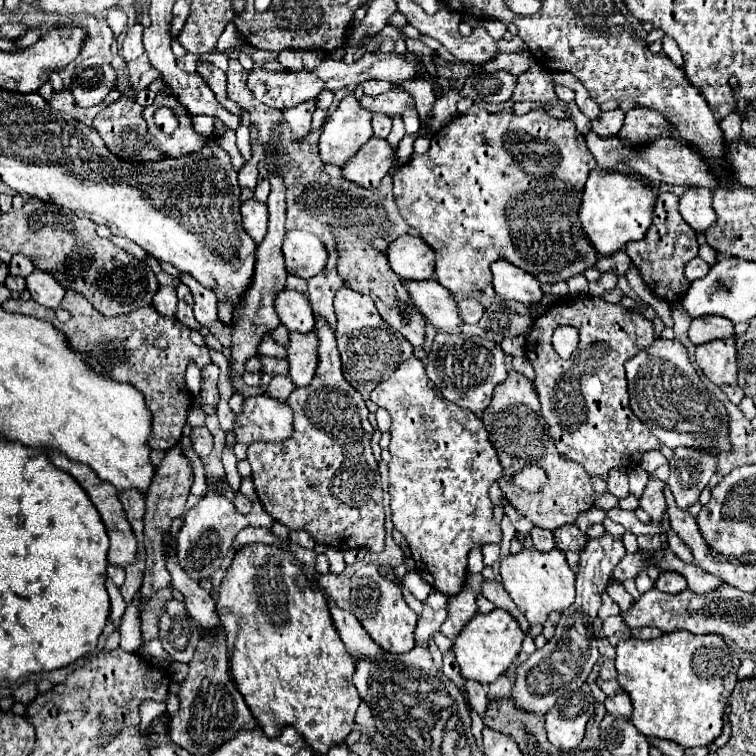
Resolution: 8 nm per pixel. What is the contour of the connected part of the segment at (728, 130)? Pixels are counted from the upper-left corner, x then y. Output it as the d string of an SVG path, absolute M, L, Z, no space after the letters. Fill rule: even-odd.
M736 108L732 114L728 114L722 122L720 122L720 128L722 128L722 132L724 132L724 136L726 138L740 138L742 136L742 132L740 132L740 124L742 124L742 114L740 114L740 110Z

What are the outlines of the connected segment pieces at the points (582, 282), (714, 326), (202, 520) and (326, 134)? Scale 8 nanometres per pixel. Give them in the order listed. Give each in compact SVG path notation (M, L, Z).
M582 274L580 276L574 276L572 280L568 280L568 288L570 288L570 294L572 296L586 294L588 292L588 280Z
M700 316L694 318L688 328L688 338L694 346L716 340L716 338L730 338L734 336L734 324L720 316Z
M208 488L204 498L190 508L184 516L182 530L178 534L178 560L180 566L188 572L188 576L200 580L206 576L214 576L214 572L220 568L224 556L228 554L236 534L246 526L265 527L270 529L274 519L264 510L260 502L255 503L248 516L242 516L236 512L234 504L222 496L218 488Z
M346 94L340 106L326 118L320 138L318 152L326 164L342 166L350 156L358 152L372 136L372 112L364 110L354 94Z

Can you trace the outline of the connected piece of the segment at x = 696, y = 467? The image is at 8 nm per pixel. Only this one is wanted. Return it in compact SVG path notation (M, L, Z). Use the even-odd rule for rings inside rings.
M674 448L674 456L668 460L668 464L668 486L676 498L678 508L688 510L716 474L718 454L706 452L702 448Z

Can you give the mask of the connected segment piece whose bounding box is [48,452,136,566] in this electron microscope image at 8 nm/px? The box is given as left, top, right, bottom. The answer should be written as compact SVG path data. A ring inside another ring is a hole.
M56 452L56 456L48 456L48 458L52 460L52 464L54 464L56 468L60 468L60 470L72 474L72 476L78 480L78 484L86 490L86 494L90 496L92 504L96 506L96 510L98 510L98 514L100 514L104 526L106 526L108 538L110 538L108 562L110 562L110 564L118 564L118 566L126 566L126 564L134 562L134 560L136 560L136 536L134 536L134 532L132 532L132 528L130 528L130 524L128 524L128 520L126 520L126 514L124 514L124 508L122 508L122 504L120 504L120 500L118 500L116 488L112 488L112 484L104 484L104 482L96 476L96 472L92 472L92 468L88 468L86 464L76 464L74 460L68 460L66 456L60 456L58 452Z

